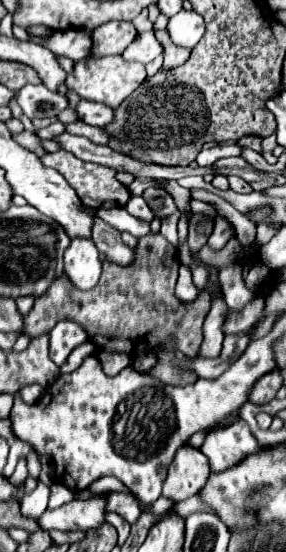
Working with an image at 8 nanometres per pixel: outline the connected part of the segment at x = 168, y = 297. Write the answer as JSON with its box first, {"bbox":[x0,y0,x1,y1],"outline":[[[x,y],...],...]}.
{"bbox":[22,234,210,358],"outline":[[[146,234],[140,238],[134,254],[136,258],[130,266],[118,266],[106,260],[100,282],[90,292],[78,292],[66,276],[54,280],[54,284],[36,298],[34,308],[24,318],[22,334],[36,338],[48,334],[60,320],[74,320],[88,332],[88,340],[106,352],[126,352],[134,356],[174,336],[178,350],[194,358],[204,340],[204,318],[210,312],[208,292],[202,292],[192,304],[182,304],[174,296],[180,262],[176,248],[162,234]]]}

